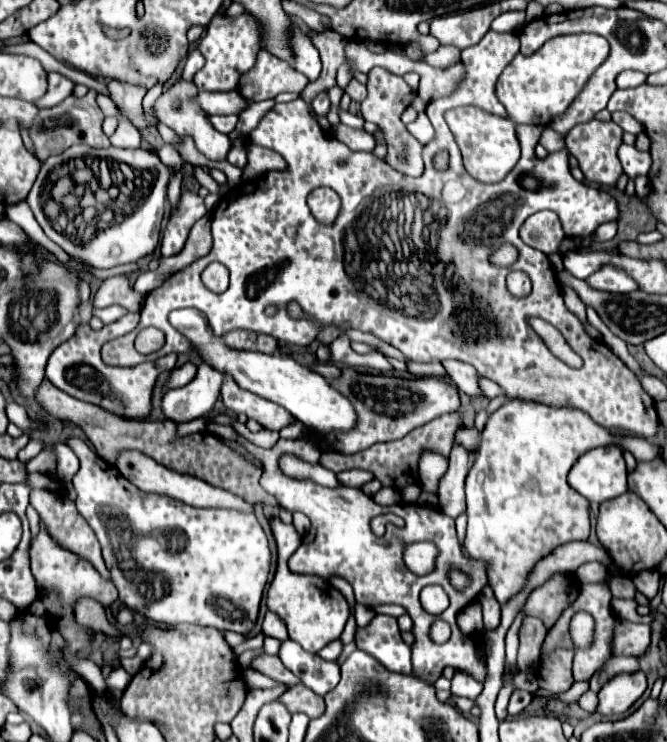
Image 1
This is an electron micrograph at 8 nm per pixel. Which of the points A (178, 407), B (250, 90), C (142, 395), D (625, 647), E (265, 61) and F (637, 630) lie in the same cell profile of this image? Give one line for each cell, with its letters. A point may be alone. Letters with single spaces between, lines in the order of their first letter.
A
B E
C
D F

